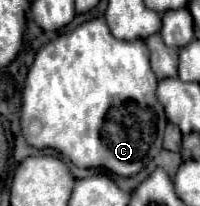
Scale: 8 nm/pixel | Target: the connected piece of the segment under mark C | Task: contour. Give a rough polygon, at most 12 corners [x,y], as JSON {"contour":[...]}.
{"contour":[[93,18],[39,48],[23,136],[135,176],[167,118],[145,42]]}

